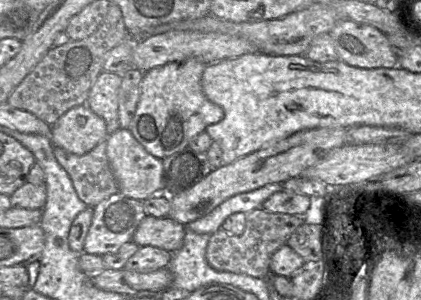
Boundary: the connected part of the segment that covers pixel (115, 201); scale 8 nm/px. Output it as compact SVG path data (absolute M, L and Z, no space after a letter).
M120 192L111 195L93 207L83 253L102 256L117 250L132 241L137 226L145 216L142 201Z

